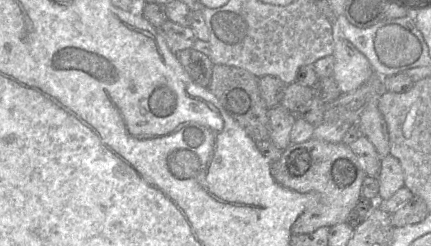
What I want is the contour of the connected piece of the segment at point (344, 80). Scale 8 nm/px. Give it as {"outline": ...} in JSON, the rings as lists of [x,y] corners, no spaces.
{"outline":[[[336,34],[332,77],[341,93],[349,93],[369,80],[374,74],[368,59],[342,34]]]}

